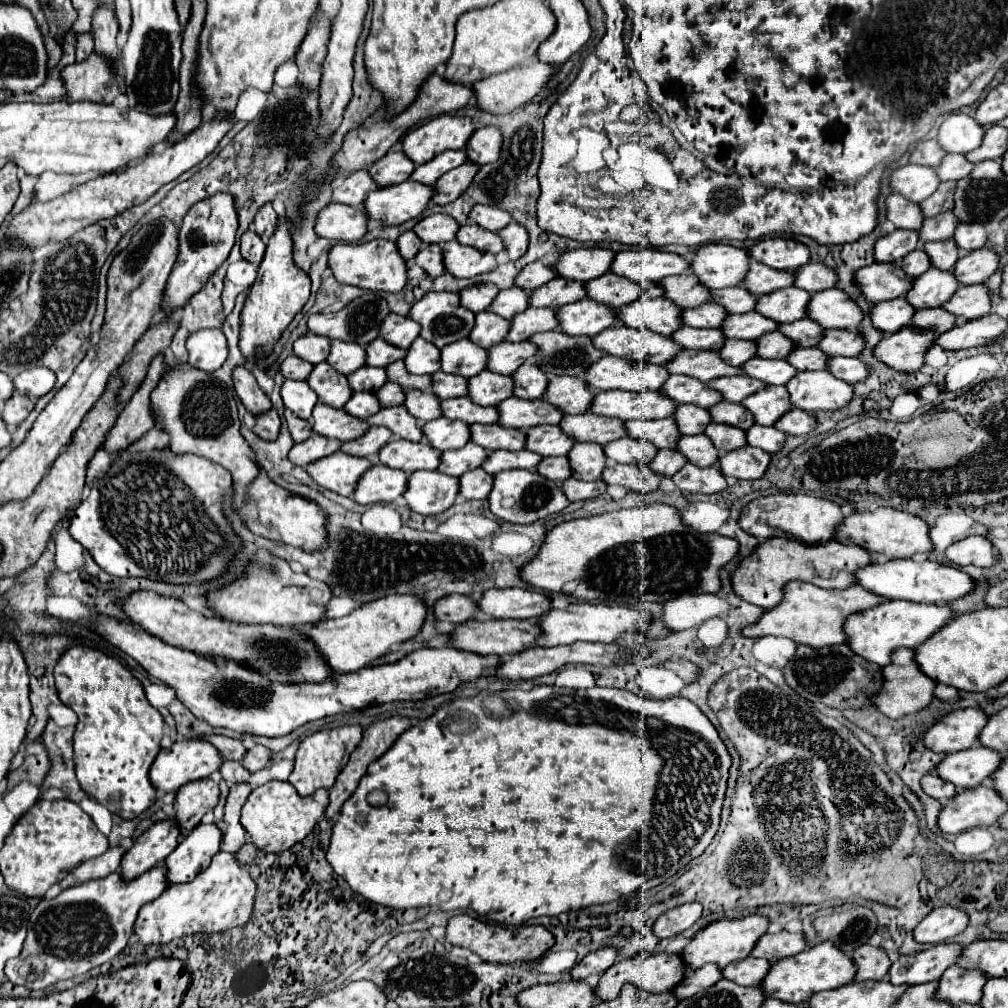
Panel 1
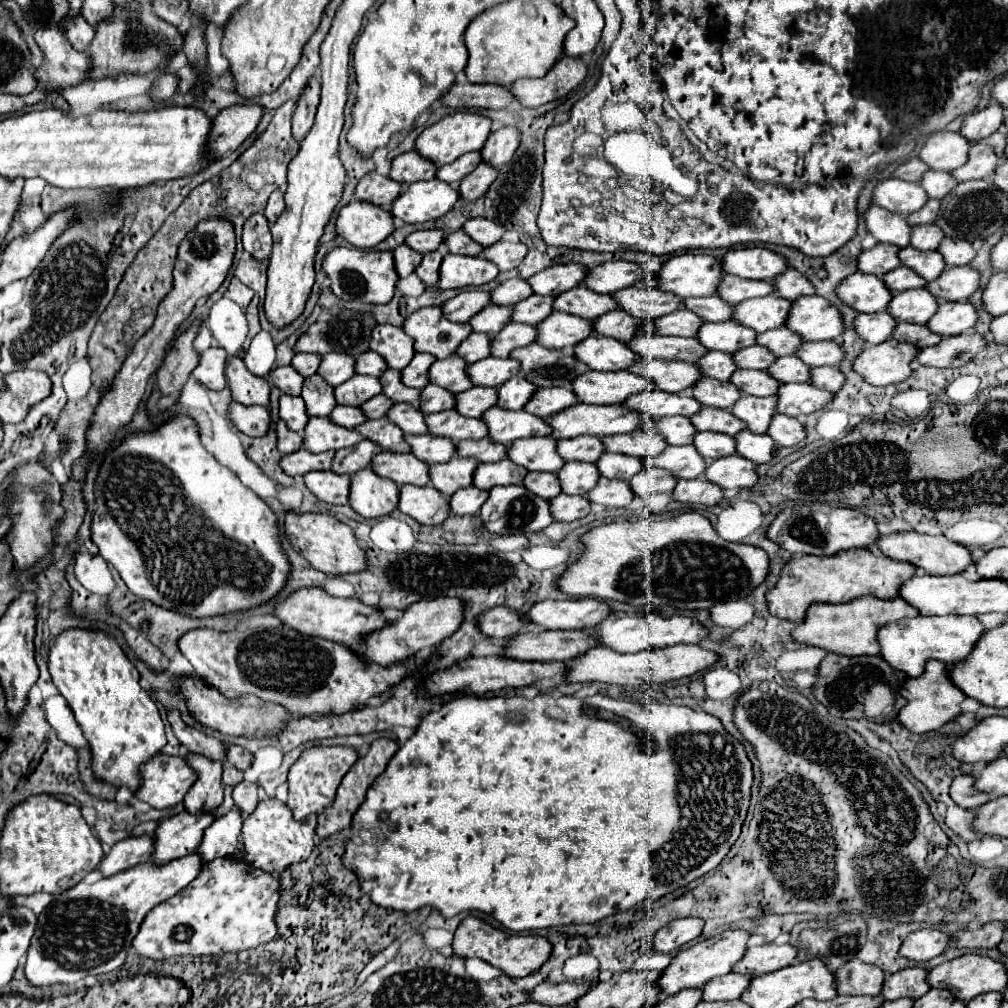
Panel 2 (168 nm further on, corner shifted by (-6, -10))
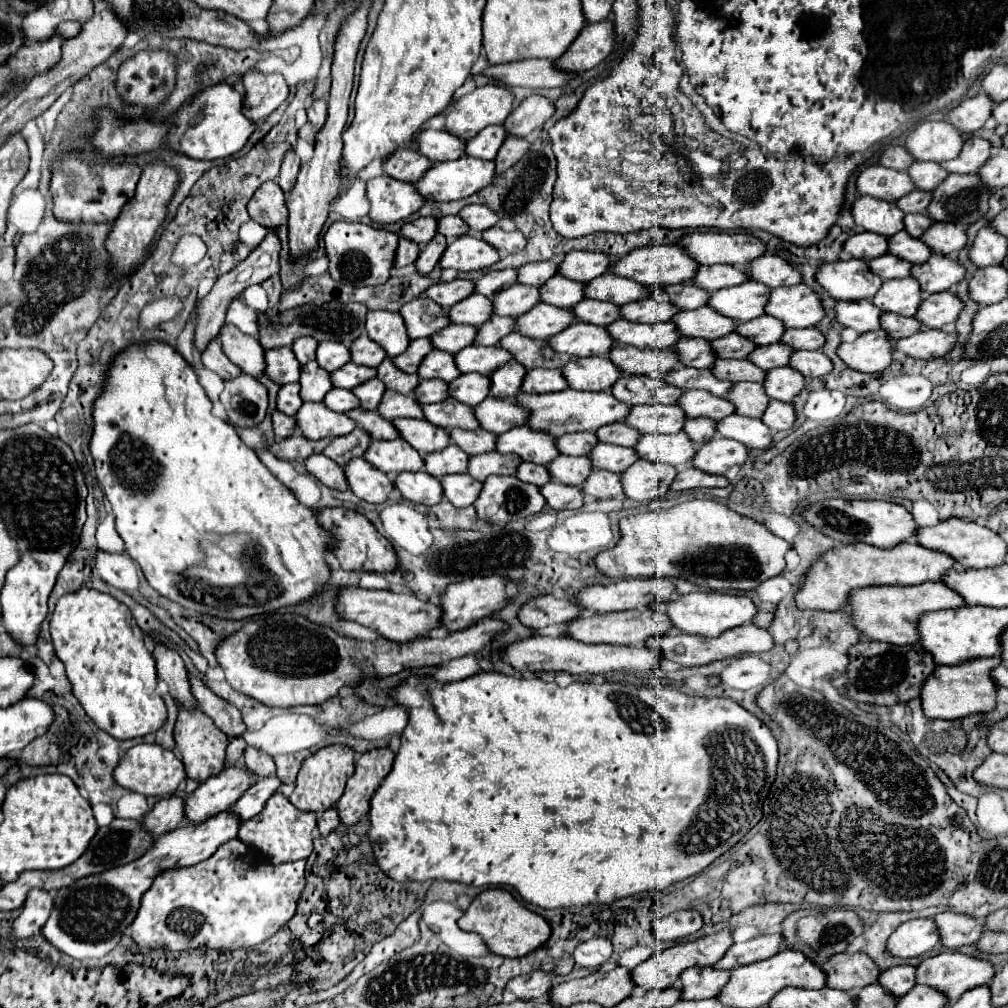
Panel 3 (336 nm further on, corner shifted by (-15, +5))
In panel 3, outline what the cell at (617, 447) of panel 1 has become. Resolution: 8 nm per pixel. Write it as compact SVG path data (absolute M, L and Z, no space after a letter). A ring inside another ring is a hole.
M596 445L590 451L592 469L604 469L610 473L624 473L638 457L632 453L630 447L618 447L618 445Z

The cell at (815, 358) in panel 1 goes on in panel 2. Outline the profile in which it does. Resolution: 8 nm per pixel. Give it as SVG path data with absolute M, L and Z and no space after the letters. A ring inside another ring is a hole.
M783 356L769 368L771 376L785 382L811 382L811 366L799 360L799 356Z

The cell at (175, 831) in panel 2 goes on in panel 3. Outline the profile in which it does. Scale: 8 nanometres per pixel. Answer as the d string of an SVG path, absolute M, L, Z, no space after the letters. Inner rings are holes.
M224 767L222 773L208 777L186 799L186 817L192 823L200 823L220 811L226 811L252 785L252 777L254 773L250 769Z

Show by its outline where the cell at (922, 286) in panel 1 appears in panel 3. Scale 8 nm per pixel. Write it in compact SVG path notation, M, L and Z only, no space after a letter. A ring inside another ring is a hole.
M908 277L908 279L884 281L878 293L872 297L872 303L880 311L890 311L890 313L910 317L920 307L920 299L922 299L920 285L916 285L916 281Z

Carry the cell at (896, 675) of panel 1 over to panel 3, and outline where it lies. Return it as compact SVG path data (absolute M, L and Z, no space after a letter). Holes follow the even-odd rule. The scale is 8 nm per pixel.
M988 657L984 661L972 661L972 665L938 665L936 673L928 677L922 689L922 709L928 719L964 719L976 713L990 713L996 709L996 683L992 681L992 669L1002 663L1000 657Z

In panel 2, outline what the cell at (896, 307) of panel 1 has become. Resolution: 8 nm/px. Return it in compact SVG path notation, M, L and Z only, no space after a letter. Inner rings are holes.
M875 312L875 314L859 314L855 320L855 328L859 336L869 344L881 344L883 340L893 336L897 320L889 312Z

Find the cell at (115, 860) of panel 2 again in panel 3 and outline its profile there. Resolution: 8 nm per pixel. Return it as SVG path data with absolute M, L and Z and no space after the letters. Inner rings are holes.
M166 797L160 799L154 809L144 817L144 825L148 825L148 829L152 829L152 833L160 835L160 833L168 833L180 825L186 823L184 819L184 797Z

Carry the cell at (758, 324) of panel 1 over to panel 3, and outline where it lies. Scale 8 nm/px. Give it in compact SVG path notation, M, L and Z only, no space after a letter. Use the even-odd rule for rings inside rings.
M708 307L680 311L672 317L672 323L684 337L700 337L706 341L724 337L736 327L736 321L728 321L728 317L720 317L720 313Z

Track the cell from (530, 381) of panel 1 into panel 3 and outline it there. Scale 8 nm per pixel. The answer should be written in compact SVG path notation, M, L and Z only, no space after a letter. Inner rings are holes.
M508 361L508 365L502 365L490 375L490 395L500 399L512 399L520 391L522 379L526 369L522 365L516 365L516 361Z

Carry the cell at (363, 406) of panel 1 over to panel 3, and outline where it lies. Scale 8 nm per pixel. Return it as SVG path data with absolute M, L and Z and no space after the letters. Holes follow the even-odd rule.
M330 389L324 397L324 405L332 411L340 411L346 413L350 409L356 409L360 403L356 401L356 395L348 389Z

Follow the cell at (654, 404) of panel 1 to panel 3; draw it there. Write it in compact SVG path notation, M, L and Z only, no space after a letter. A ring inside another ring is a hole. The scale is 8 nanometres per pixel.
M564 389L558 393L544 393L544 395L530 395L520 391L516 395L516 403L528 411L528 427L532 431L544 431L558 439L566 433L578 433L578 431L596 431L602 425L622 421L628 415L628 407L612 397L612 393L590 393L590 391L574 391Z

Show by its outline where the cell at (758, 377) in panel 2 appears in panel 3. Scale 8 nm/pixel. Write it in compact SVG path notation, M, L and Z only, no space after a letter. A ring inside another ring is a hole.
M716 359L712 365L712 373L718 379L726 379L730 383L736 381L764 381L764 371L750 361L740 359Z

